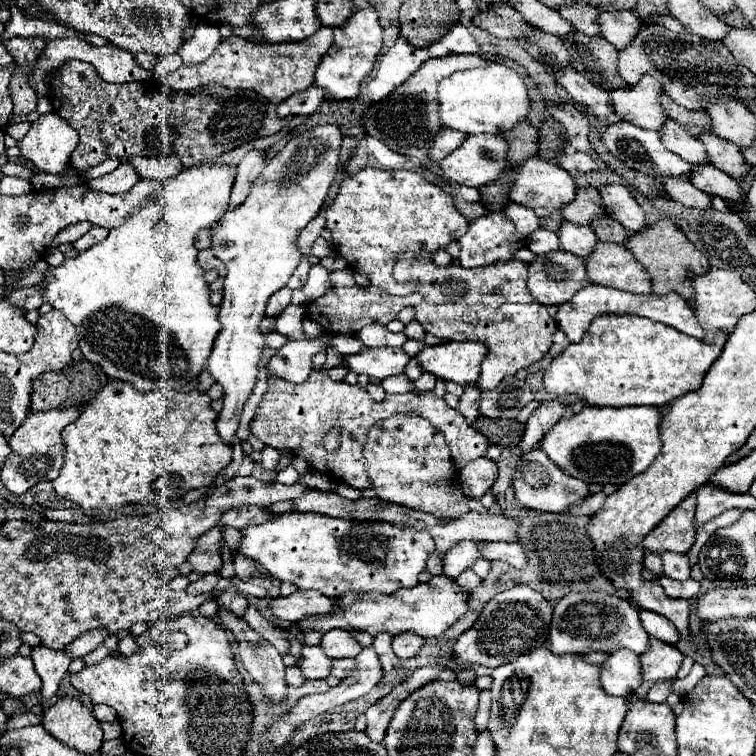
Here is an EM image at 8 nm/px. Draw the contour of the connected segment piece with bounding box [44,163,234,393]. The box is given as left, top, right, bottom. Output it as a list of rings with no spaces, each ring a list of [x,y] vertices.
[[[220,163],[184,169],[156,191],[154,201],[144,203],[124,225],[112,229],[102,243],[86,249],[76,259],[66,259],[60,267],[50,267],[46,273],[46,301],[80,329],[78,343],[82,355],[100,365],[110,379],[128,381],[136,391],[146,393],[162,387],[180,387],[200,375],[212,351],[216,331],[220,331],[220,321],[218,307],[210,303],[204,269],[196,263],[194,239],[228,211],[232,183],[234,169]]]

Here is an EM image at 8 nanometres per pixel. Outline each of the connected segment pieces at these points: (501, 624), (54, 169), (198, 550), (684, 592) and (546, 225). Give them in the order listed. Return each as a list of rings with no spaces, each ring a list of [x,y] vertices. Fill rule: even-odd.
[[[516,585],[508,591],[498,593],[480,613],[474,627],[464,631],[454,647],[454,657],[464,661],[464,665],[484,665],[498,667],[508,663],[512,657],[534,651],[546,641],[550,631],[552,605],[528,585]]]
[[[56,113],[40,115],[26,137],[18,141],[20,155],[50,175],[60,175],[70,169],[70,155],[76,145],[78,131]]]
[[[212,527],[204,535],[196,539],[194,551],[188,555],[186,563],[190,563],[192,571],[204,575],[210,571],[220,571],[220,541],[222,541],[222,531],[218,527]]]
[[[660,577],[658,583],[664,587],[668,597],[682,597],[682,599],[696,599],[700,595],[700,583],[694,579],[686,581],[672,581],[668,577]]]
[[[554,211],[552,215],[540,219],[540,227],[542,227],[542,229],[548,229],[548,231],[558,231],[558,227],[560,227],[562,221],[564,221],[562,215],[560,215],[558,211]]]

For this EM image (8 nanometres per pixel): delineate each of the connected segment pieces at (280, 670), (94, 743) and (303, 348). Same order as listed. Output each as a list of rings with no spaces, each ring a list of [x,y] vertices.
[[[218,609],[218,617],[222,621],[222,625],[226,629],[230,629],[234,635],[236,635],[236,641],[238,641],[238,653],[240,653],[240,659],[242,663],[246,665],[250,677],[254,681],[258,681],[264,689],[264,695],[272,701],[272,703],[278,703],[286,697],[286,681],[284,681],[284,663],[282,663],[282,655],[278,653],[278,649],[268,643],[266,639],[262,639],[244,619],[236,617],[234,613],[230,613],[228,609]]]
[[[60,697],[42,713],[42,727],[76,751],[94,755],[102,745],[102,729],[78,697]]]
[[[290,341],[286,343],[284,347],[276,349],[276,355],[272,355],[266,363],[266,373],[268,377],[282,377],[286,381],[292,381],[292,383],[302,383],[306,379],[306,375],[310,373],[310,359],[322,351],[326,345],[322,343],[314,343],[314,341]]]

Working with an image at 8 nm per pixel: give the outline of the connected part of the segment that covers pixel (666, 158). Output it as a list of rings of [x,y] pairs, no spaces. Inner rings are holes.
[[[618,121],[618,123],[606,125],[604,135],[602,135],[602,143],[606,145],[606,149],[614,157],[618,157],[622,163],[626,163],[626,167],[642,171],[646,175],[654,175],[654,177],[668,177],[668,175],[684,177],[690,171],[690,163],[686,163],[684,159],[680,159],[678,155],[674,155],[672,151],[668,151],[662,145],[658,131],[648,131],[648,129],[636,127],[636,125],[626,123],[626,121]]]

